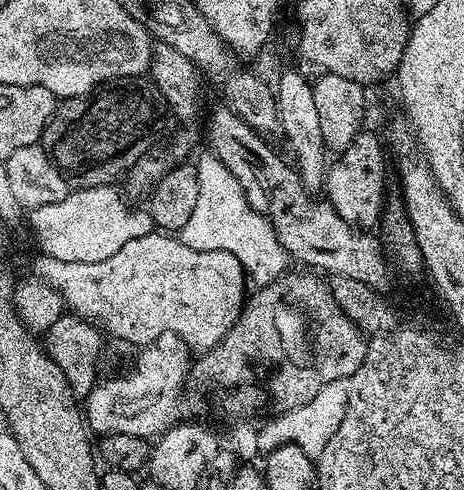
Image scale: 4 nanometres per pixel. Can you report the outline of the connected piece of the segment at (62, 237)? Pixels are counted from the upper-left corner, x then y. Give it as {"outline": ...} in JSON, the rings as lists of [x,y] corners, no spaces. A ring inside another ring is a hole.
{"outline":[[[113,185],[73,189],[58,203],[33,209],[30,228],[38,250],[62,262],[102,262],[112,257],[132,238],[154,232],[154,219],[149,209],[130,210]]]}

